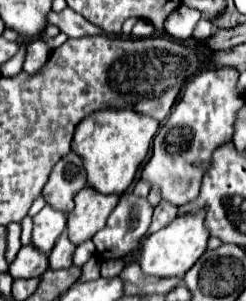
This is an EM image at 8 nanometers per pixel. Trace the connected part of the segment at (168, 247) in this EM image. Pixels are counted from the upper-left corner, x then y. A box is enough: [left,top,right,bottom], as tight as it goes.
[140,211,210,277]

